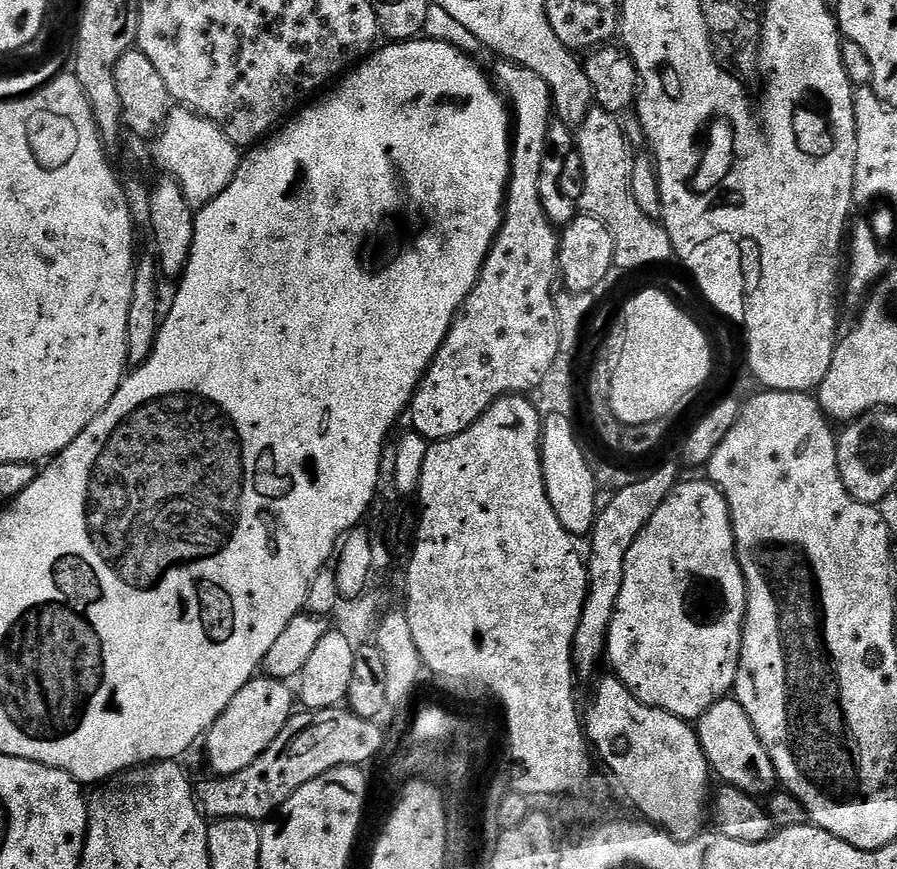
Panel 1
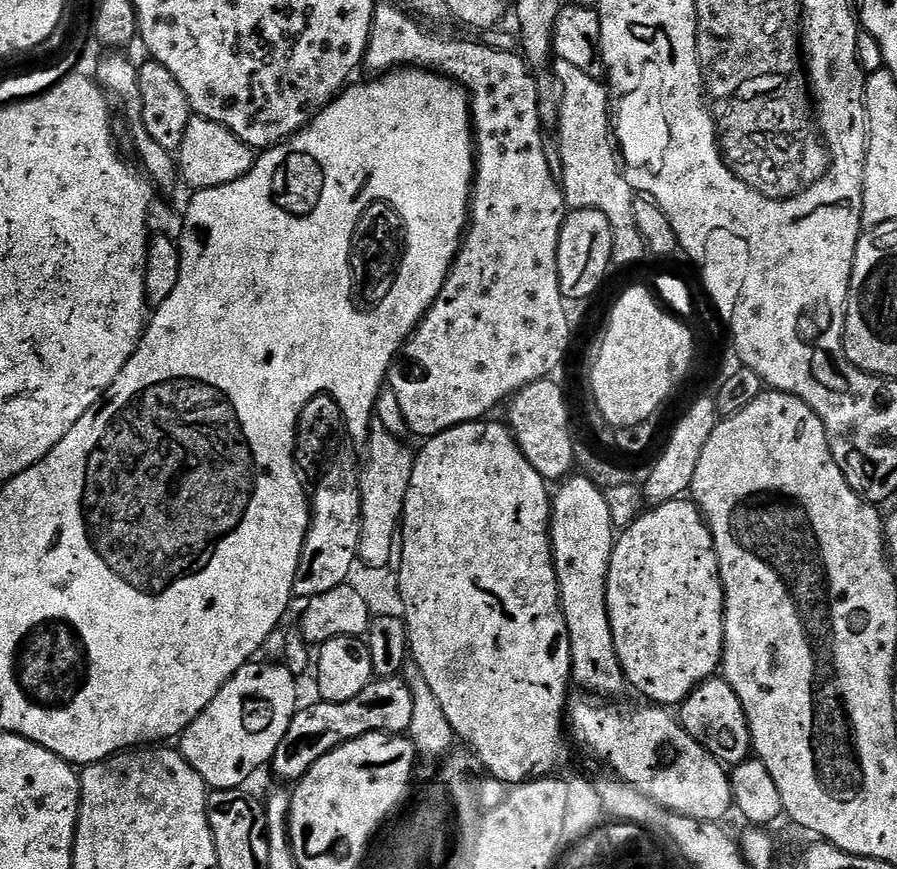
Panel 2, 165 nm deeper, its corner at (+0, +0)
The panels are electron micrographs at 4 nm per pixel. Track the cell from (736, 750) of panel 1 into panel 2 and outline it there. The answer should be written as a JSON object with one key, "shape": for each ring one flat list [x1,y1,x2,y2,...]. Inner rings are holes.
{"shape":[[723,678,704,680,684,699,678,708,682,727,693,736,713,758,725,766,735,766,749,759,753,751,752,735,738,694,734,694]]}

